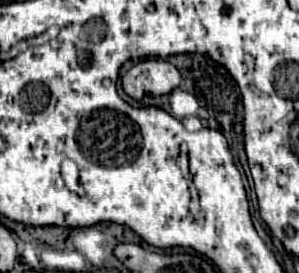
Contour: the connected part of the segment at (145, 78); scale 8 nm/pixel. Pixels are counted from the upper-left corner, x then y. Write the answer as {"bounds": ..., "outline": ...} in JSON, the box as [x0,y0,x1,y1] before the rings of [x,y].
{"bounds":[121,60,181,100],"outline":[[[143,60],[135,64],[123,78],[121,86],[127,96],[141,100],[145,94],[171,94],[181,82],[179,70],[165,60]]]}

